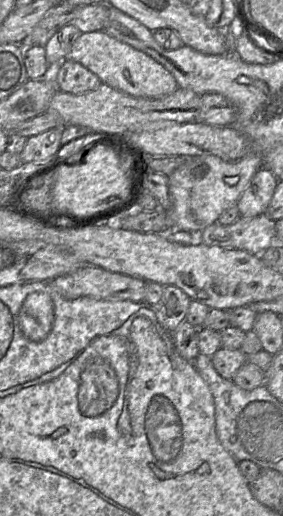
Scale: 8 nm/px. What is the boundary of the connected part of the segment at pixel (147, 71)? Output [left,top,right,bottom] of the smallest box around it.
[65,31,179,98]

